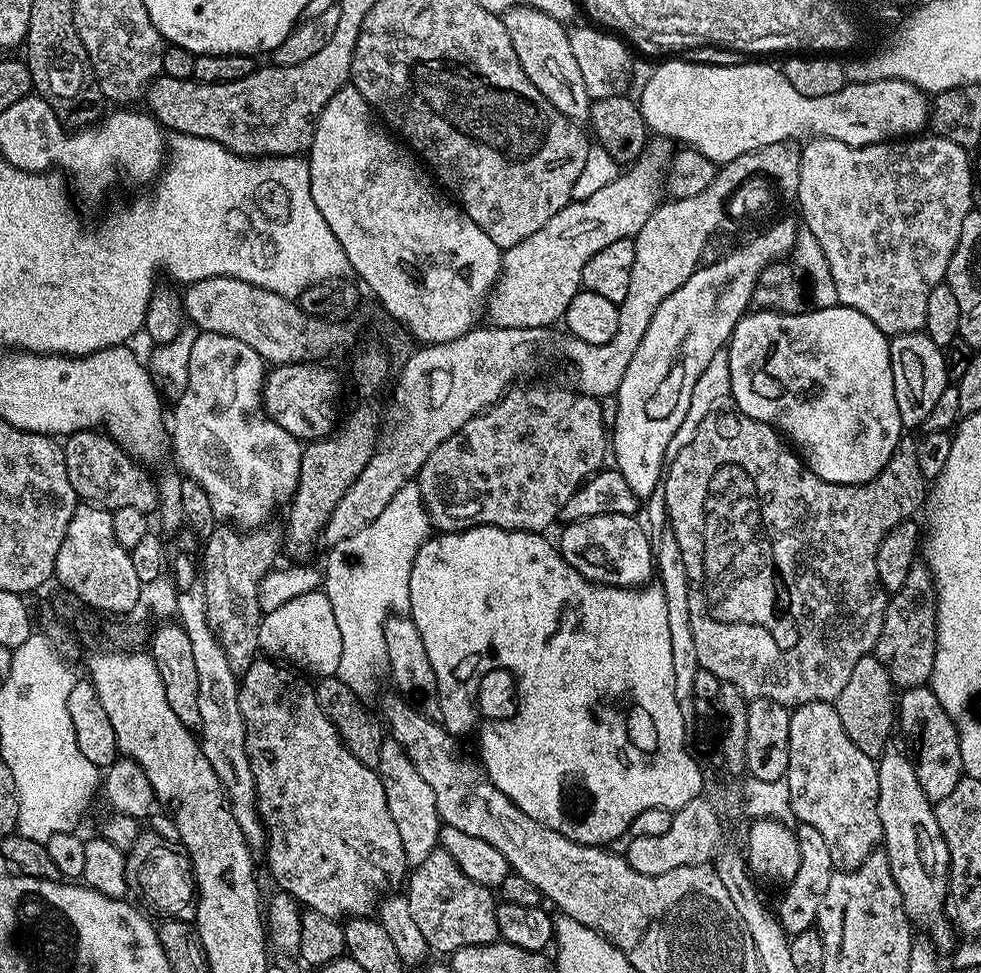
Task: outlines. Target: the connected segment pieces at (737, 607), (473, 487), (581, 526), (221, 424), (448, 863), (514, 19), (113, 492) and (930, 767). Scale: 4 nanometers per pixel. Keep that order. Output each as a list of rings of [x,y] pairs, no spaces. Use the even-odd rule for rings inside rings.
[[[721,410],[713,411],[700,421],[700,425],[694,430],[693,440],[691,440],[683,450],[678,450],[678,458],[667,461],[666,471],[662,477],[664,508],[668,511],[667,527],[674,534],[674,538],[678,542],[678,550],[682,552],[682,566],[686,566],[686,578],[690,586],[690,630],[694,630],[694,646],[698,649],[698,662],[700,663],[700,667],[710,670],[710,674],[717,676],[721,682],[738,686],[738,690],[743,692],[745,697],[748,698],[770,698],[774,702],[785,706],[795,706],[805,704],[806,702],[835,702],[838,694],[842,694],[842,689],[846,686],[846,682],[850,678],[850,673],[854,671],[854,665],[857,664],[858,658],[869,655],[869,653],[875,649],[876,643],[878,642],[878,634],[882,630],[882,618],[888,605],[889,593],[880,587],[878,566],[876,565],[878,546],[882,542],[882,538],[886,538],[886,534],[890,534],[890,530],[894,530],[894,526],[898,526],[904,520],[915,517],[917,515],[915,512],[918,511],[919,508],[921,511],[922,505],[926,500],[926,481],[923,474],[918,470],[916,440],[913,439],[913,437],[908,437],[911,435],[901,435],[894,454],[890,454],[890,462],[886,462],[886,466],[870,482],[866,482],[865,484],[835,484],[834,482],[826,482],[822,478],[818,478],[818,474],[811,472],[804,461],[785,443],[780,433],[777,432],[772,425],[758,422],[754,418],[742,414],[739,410],[731,410],[732,412],[720,411]]]
[[[532,384],[529,388],[520,387],[513,387],[505,392],[496,404],[490,405],[474,418],[470,418],[470,422],[466,422],[466,426],[462,426],[457,432],[450,434],[450,438],[446,438],[446,442],[442,442],[442,446],[438,446],[438,450],[434,450],[434,454],[430,454],[430,458],[426,458],[418,477],[418,483],[424,509],[428,515],[428,523],[437,533],[464,532],[468,528],[477,528],[478,526],[494,526],[495,528],[505,528],[511,532],[543,533],[548,530],[544,528],[548,528],[552,523],[560,520],[560,511],[562,506],[566,506],[570,494],[574,494],[574,490],[578,490],[591,473],[599,472],[605,467],[604,456],[606,460],[610,452],[610,432],[606,427],[606,420],[604,424],[604,412],[600,409],[601,401],[597,397],[588,396],[585,392],[572,386],[555,388],[552,384]]]
[[[598,514],[594,518],[573,520],[565,523],[564,533],[558,539],[560,553],[565,562],[574,566],[578,574],[591,580],[593,584],[609,584],[612,588],[634,588],[649,583],[654,574],[654,544],[644,533],[644,528],[639,524],[636,516],[626,514]]]
[[[200,332],[194,342],[194,350],[190,350],[186,371],[188,383],[175,401],[176,409],[170,412],[170,448],[173,453],[176,451],[179,471],[202,486],[217,521],[227,522],[241,530],[267,525],[272,511],[280,503],[291,501],[296,493],[302,444],[282,430],[282,426],[272,423],[262,411],[265,361],[257,352],[250,350],[246,342],[238,342],[238,338]]]
[[[437,846],[426,857],[426,862],[415,865],[407,873],[406,895],[410,915],[433,953],[451,954],[462,947],[482,946],[498,940],[498,900],[493,889],[478,886],[474,878],[466,878],[458,868],[458,862],[454,862],[442,847]]]
[[[511,8],[503,13],[502,19],[506,34],[510,34],[510,46],[514,46],[514,54],[518,54],[522,70],[526,70],[526,78],[538,86],[554,110],[566,114],[571,120],[587,121],[590,98],[586,94],[586,82],[582,82],[582,73],[578,70],[578,61],[570,51],[569,29],[561,21],[533,8]]]
[[[100,430],[73,432],[63,441],[62,447],[70,486],[74,486],[83,503],[109,510],[131,506],[149,514],[157,511],[160,494],[157,481],[148,473],[151,471],[143,463],[133,460],[111,436]]]
[[[931,687],[905,688],[898,696],[898,732],[904,735],[906,751],[912,758],[914,774],[918,774],[926,798],[930,801],[946,798],[964,776],[964,763],[960,749],[960,732],[948,717]]]

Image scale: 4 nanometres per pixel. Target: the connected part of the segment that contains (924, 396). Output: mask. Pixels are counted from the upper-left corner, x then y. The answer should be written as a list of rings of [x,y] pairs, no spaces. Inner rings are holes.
[[[923,330],[891,337],[888,349],[894,374],[894,402],[898,402],[901,425],[905,429],[919,429],[926,422],[930,410],[934,410],[938,398],[942,398],[942,390],[950,387],[944,349],[935,344]]]

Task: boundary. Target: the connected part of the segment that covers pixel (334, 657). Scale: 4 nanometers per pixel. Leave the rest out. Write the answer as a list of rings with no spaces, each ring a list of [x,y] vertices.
[[[323,590],[298,594],[298,598],[290,598],[286,606],[263,613],[260,652],[295,666],[301,673],[313,672],[316,678],[336,676],[338,662],[342,658],[342,634],[338,630],[338,621],[334,619],[334,606],[330,606],[328,595]]]

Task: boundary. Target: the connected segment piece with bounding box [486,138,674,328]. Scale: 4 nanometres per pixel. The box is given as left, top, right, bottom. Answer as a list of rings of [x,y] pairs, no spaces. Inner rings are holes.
[[[649,139],[644,153],[625,171],[629,171],[625,176],[594,189],[581,200],[580,197],[573,199],[571,204],[558,210],[558,214],[554,214],[554,218],[550,218],[550,222],[542,226],[542,230],[530,234],[526,242],[518,242],[518,246],[507,249],[500,261],[500,279],[496,281],[486,304],[486,316],[492,319],[489,321],[497,328],[552,328],[559,325],[566,314],[566,306],[570,306],[573,296],[581,291],[582,266],[586,266],[586,262],[590,262],[590,258],[594,258],[598,250],[610,246],[610,242],[632,240],[636,237],[642,226],[646,226],[646,218],[660,207],[666,192],[666,169],[673,155],[673,141]]]

